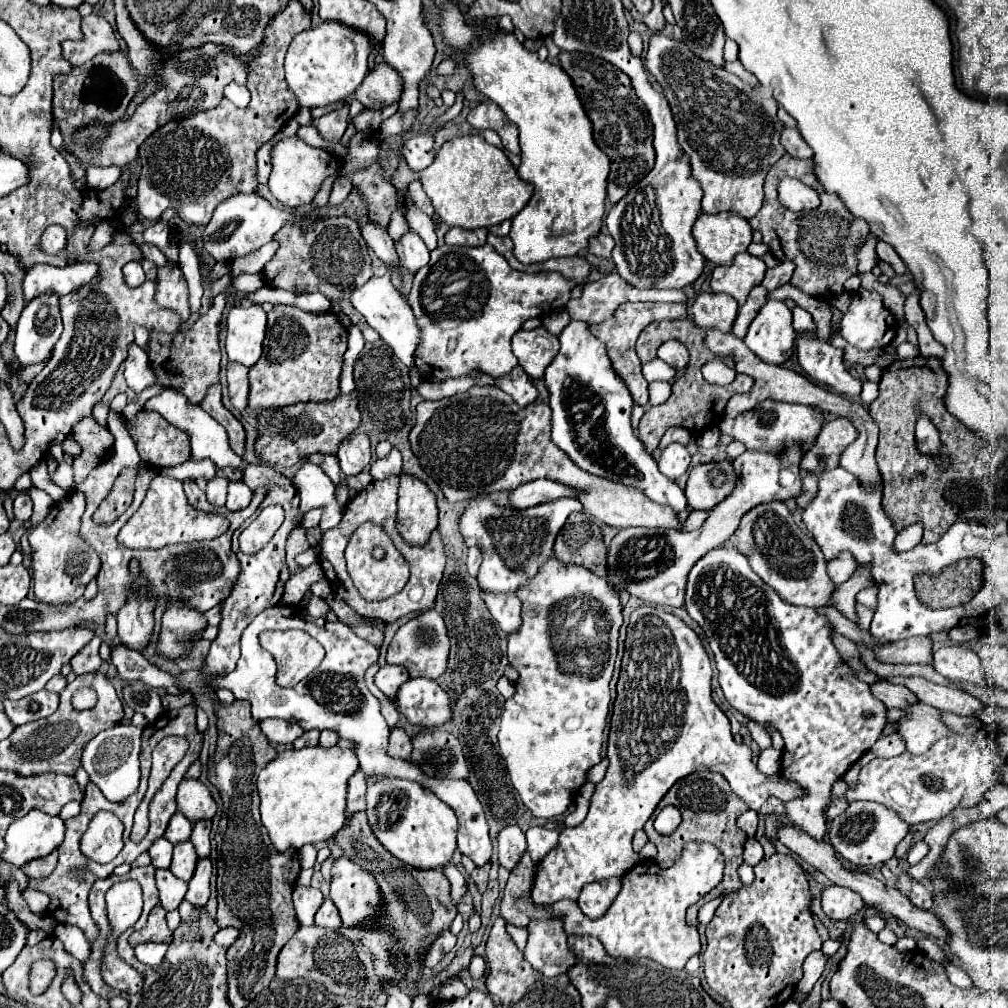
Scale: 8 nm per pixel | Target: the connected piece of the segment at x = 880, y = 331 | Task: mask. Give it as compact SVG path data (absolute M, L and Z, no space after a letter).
M857 290L847 314L841 318L839 334L859 350L885 348L895 336L897 324L873 290Z

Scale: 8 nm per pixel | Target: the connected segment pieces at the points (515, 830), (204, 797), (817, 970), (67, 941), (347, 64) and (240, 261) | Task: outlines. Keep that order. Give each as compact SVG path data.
M509 824L509 826L499 830L499 834L497 834L497 856L499 856L499 862L507 870L511 870L517 864L517 860L525 852L525 848L527 848L525 834L521 832L519 826Z
M183 778L177 790L177 808L183 812L191 822L203 820L203 818L213 818L217 804L211 798L211 792L207 790L205 784L193 778Z
M815 950L815 952L811 952L811 954L805 958L805 962L803 962L803 978L801 978L799 984L797 984L797 990L799 990L799 992L803 992L803 994L809 994L809 992L811 992L813 984L815 984L815 982L819 980L819 976L821 976L827 960L829 960L829 958L823 954L823 950Z
M57 923L54 935L63 942L65 949L82 963L89 959L90 944L79 928L70 924Z
M321 22L297 34L285 56L285 72L299 106L329 106L349 98L367 74L367 58L373 46L375 42L369 34L361 34L361 30L353 30L351 26L341 26L341 22Z
M267 242L267 244L261 246L257 252L233 260L233 264L231 264L231 282L229 282L229 288L233 286L233 280L235 280L239 274L259 274L259 272L263 270L263 266L269 262L269 258L273 258L275 250L277 250L277 242Z

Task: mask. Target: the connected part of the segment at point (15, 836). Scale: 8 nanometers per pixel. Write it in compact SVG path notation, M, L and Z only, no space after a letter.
M31 810L9 826L5 834L7 848L1 858L15 866L21 866L33 858L53 852L63 842L63 836L65 824L59 816Z

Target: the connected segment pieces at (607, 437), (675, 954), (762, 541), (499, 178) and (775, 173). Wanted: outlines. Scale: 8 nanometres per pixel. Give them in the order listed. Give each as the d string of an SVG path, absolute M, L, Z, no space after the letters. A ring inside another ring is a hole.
M573 320L559 334L559 342L561 342L561 350L545 370L545 386L549 390L549 406L553 410L553 434L551 434L553 442L561 450L565 450L573 458L573 462L577 462L577 466L581 466L583 470L595 476L621 482L625 486L633 486L641 490L649 500L663 506L673 506L673 510L677 512L685 512L687 498L683 490L671 478L659 472L657 462L653 460L651 454L647 454L645 446L641 444L641 440L635 436L631 428L629 416L631 416L633 398L625 382L613 372L611 362L605 352L605 344L593 338L593 334L589 334L589 326L585 326L583 322L573 322Z
M687 842L683 856L671 868L659 868L655 860L641 860L633 870L621 878L621 892L605 912L603 918L587 918L579 906L571 900L555 904L535 904L529 900L529 892L519 900L535 910L549 912L551 918L563 922L567 936L595 936L605 950L615 958L653 958L669 970L683 970L685 962L699 954L701 942L695 926L687 926L685 910L695 904L703 894L713 890L723 876L723 856L711 844Z
M767 502L749 510L739 528L729 538L731 546L737 546L741 554L749 558L749 564L759 578L769 584L785 602L795 606L831 606L831 592L835 584L825 570L825 556L817 542L807 536L793 520L791 510L783 502Z
M461 136L445 142L433 164L421 172L410 170L399 149L391 147L390 150L399 161L396 172L389 178L393 186L397 190L406 189L406 176L419 180L425 194L431 198L437 216L447 226L459 226L465 230L495 226L503 220L511 220L533 196L533 184L523 182L503 150L491 146L481 136Z
M785 154L781 160L775 162L775 166L769 170L765 180L765 200L763 208L757 212L755 218L749 220L753 230L759 230L763 234L763 242L771 248L771 252L779 252L783 260L793 260L795 272L791 278L791 286L803 290L809 296L823 296L833 298L839 296L845 288L843 284L857 274L857 252L863 246L869 224L863 218L853 216L845 202L837 198L837 194L825 192L825 188L815 180L813 174L813 162L811 160L799 160ZM779 178L801 178L805 184L813 186L821 196L821 206L817 210L803 210L803 212L791 212L777 202L777 182Z

